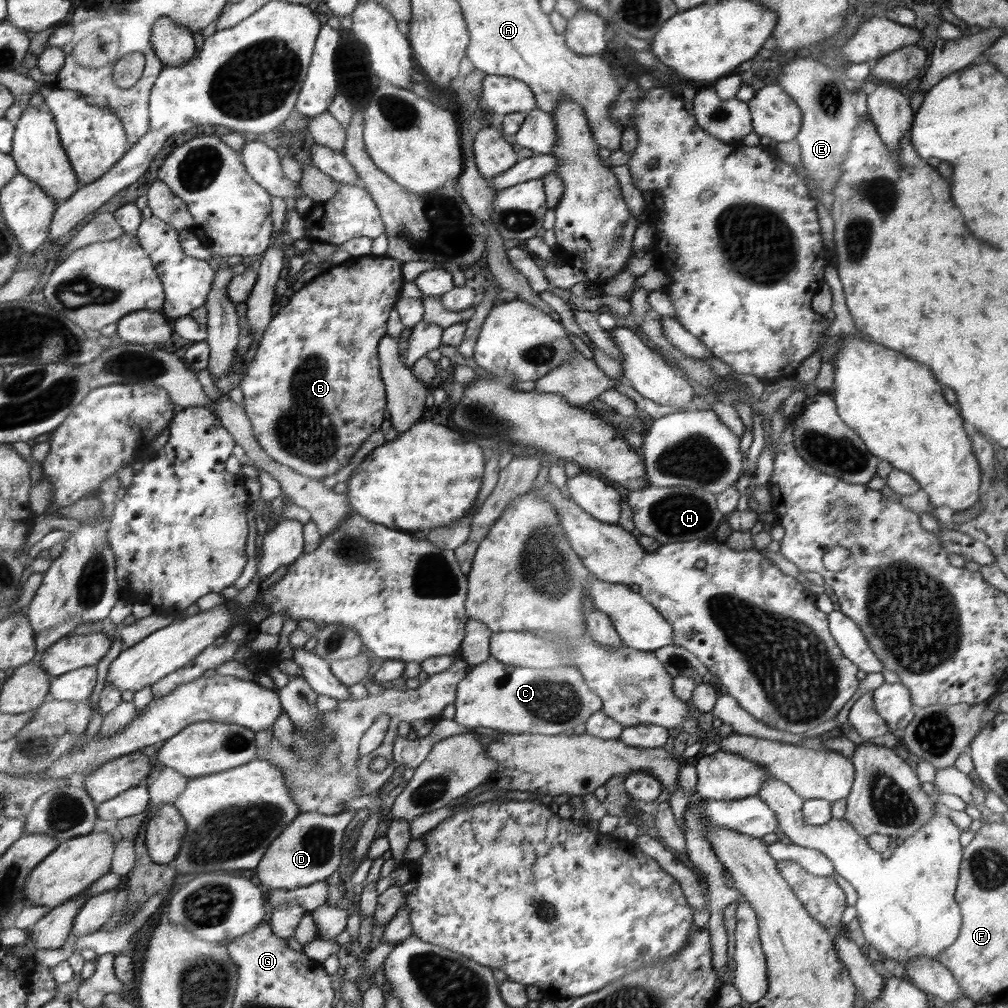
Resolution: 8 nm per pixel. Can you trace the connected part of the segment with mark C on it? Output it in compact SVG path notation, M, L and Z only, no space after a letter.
M490 655L488 660L476 665L458 683L453 720L473 730L483 726L511 734L572 735L578 724L588 722L589 716L603 707L604 701L589 687L585 677L574 666L557 666L554 669L528 668L504 664Z

